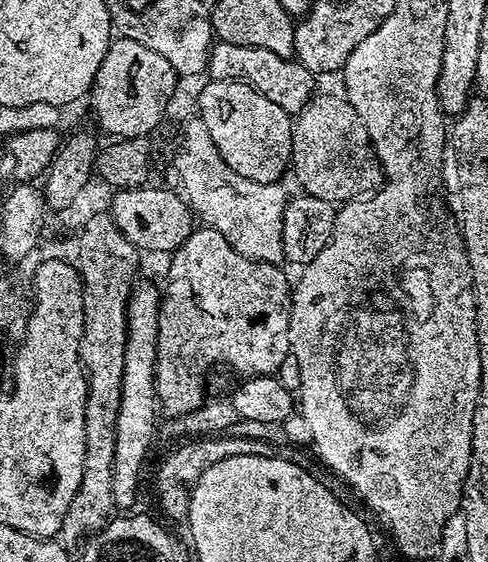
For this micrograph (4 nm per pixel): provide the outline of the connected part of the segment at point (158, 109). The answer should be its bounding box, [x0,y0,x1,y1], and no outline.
[90,36,176,138]

